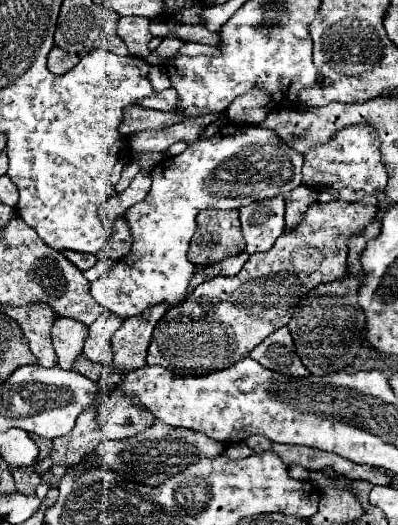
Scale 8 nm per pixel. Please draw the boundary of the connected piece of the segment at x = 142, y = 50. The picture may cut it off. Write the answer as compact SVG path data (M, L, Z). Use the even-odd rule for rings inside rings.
M140 16L120 17L118 21L118 35L126 43L130 55L146 59L150 55L148 43L152 39L149 29L150 19Z

